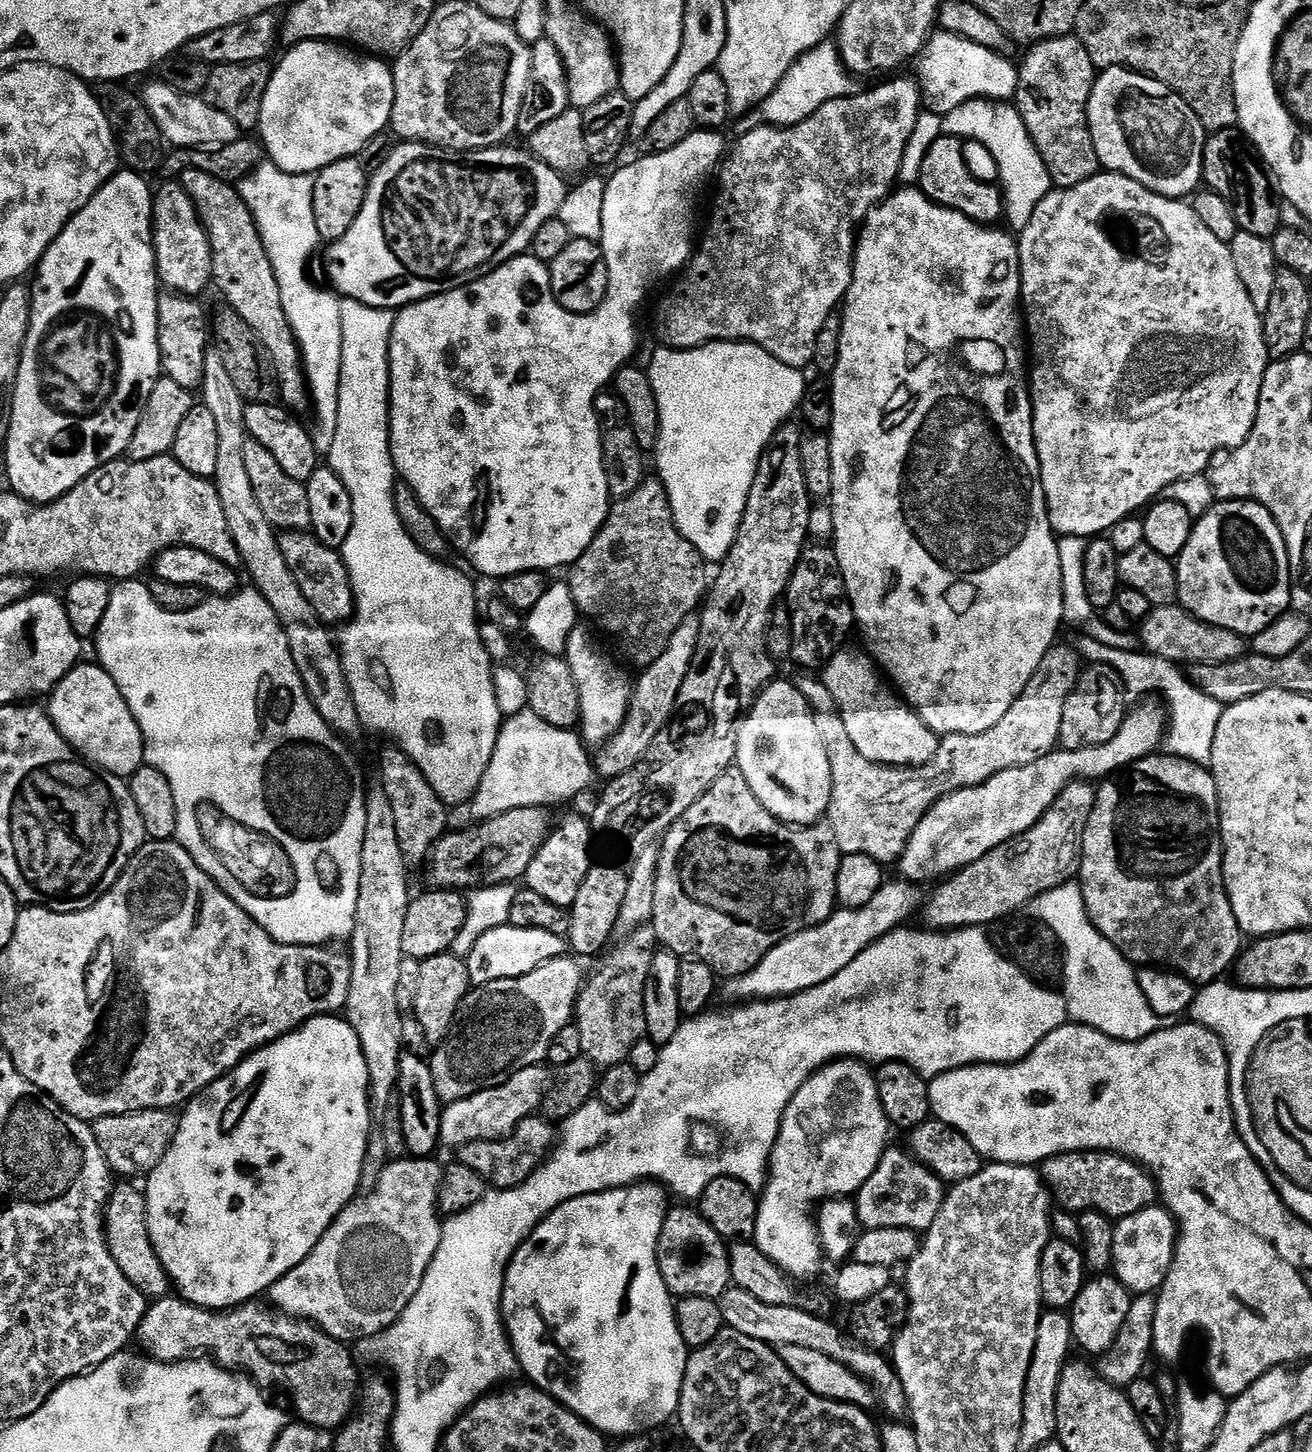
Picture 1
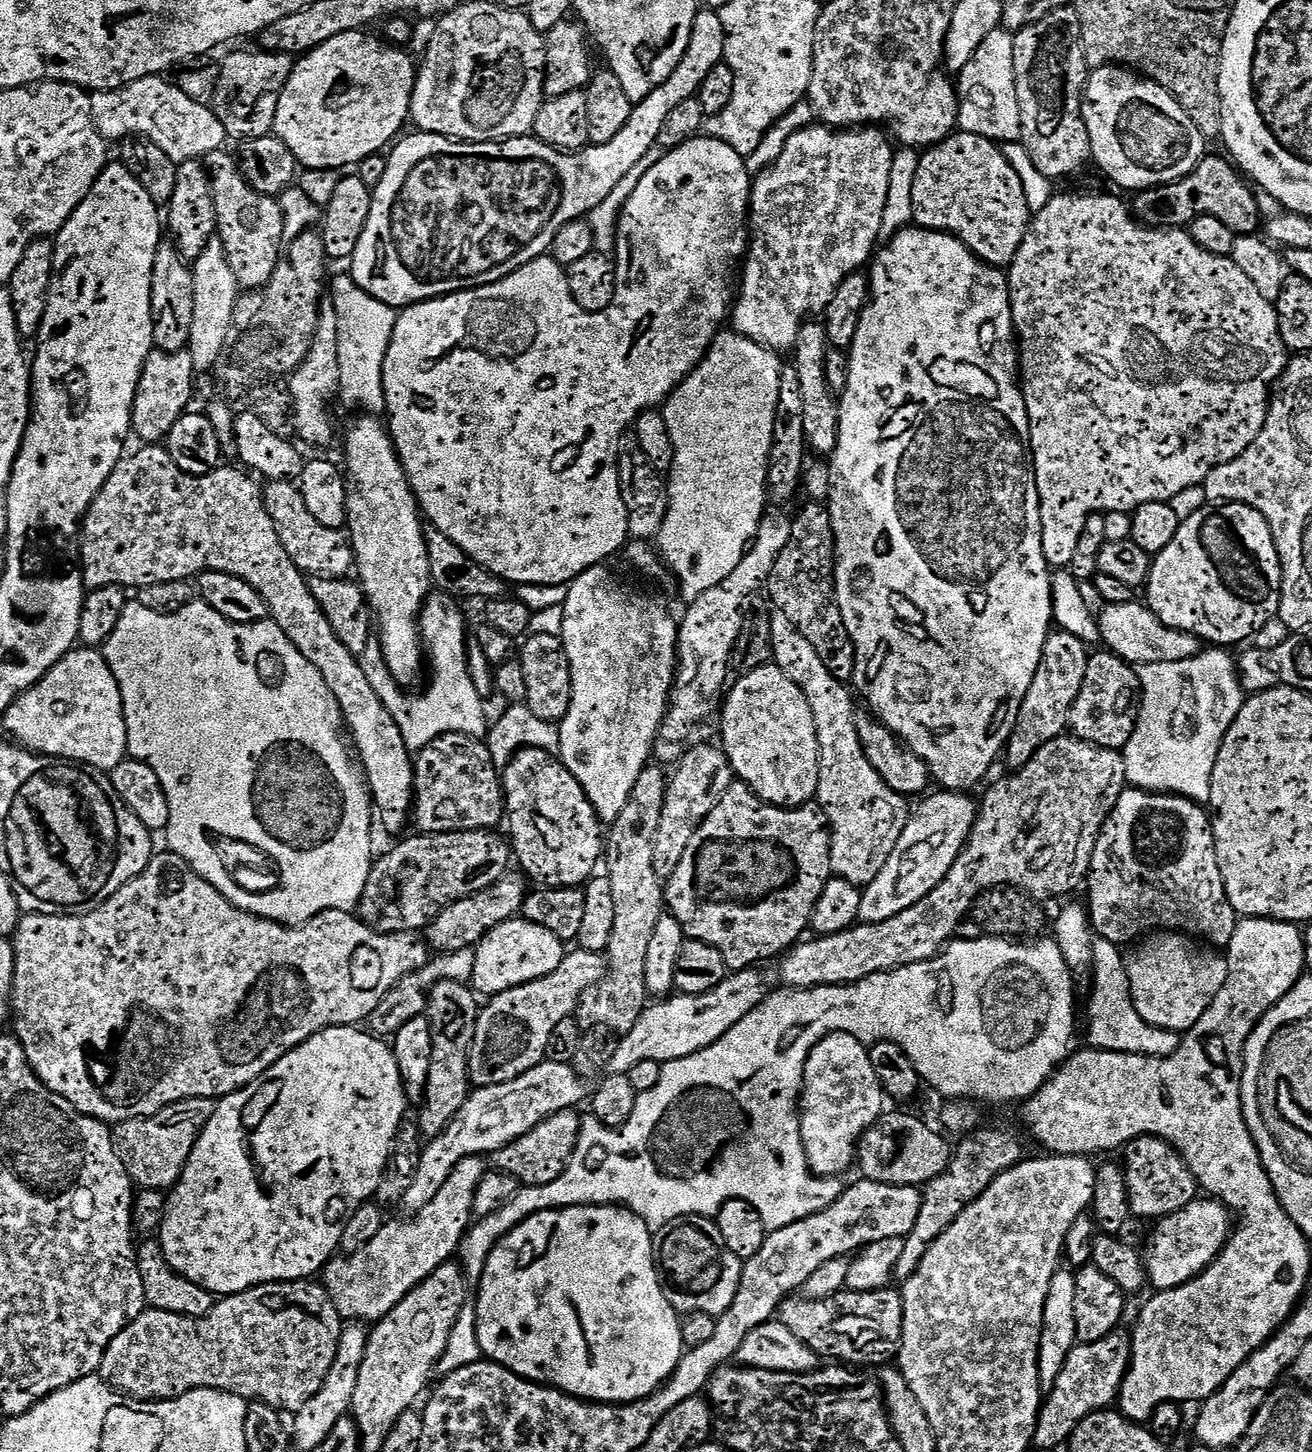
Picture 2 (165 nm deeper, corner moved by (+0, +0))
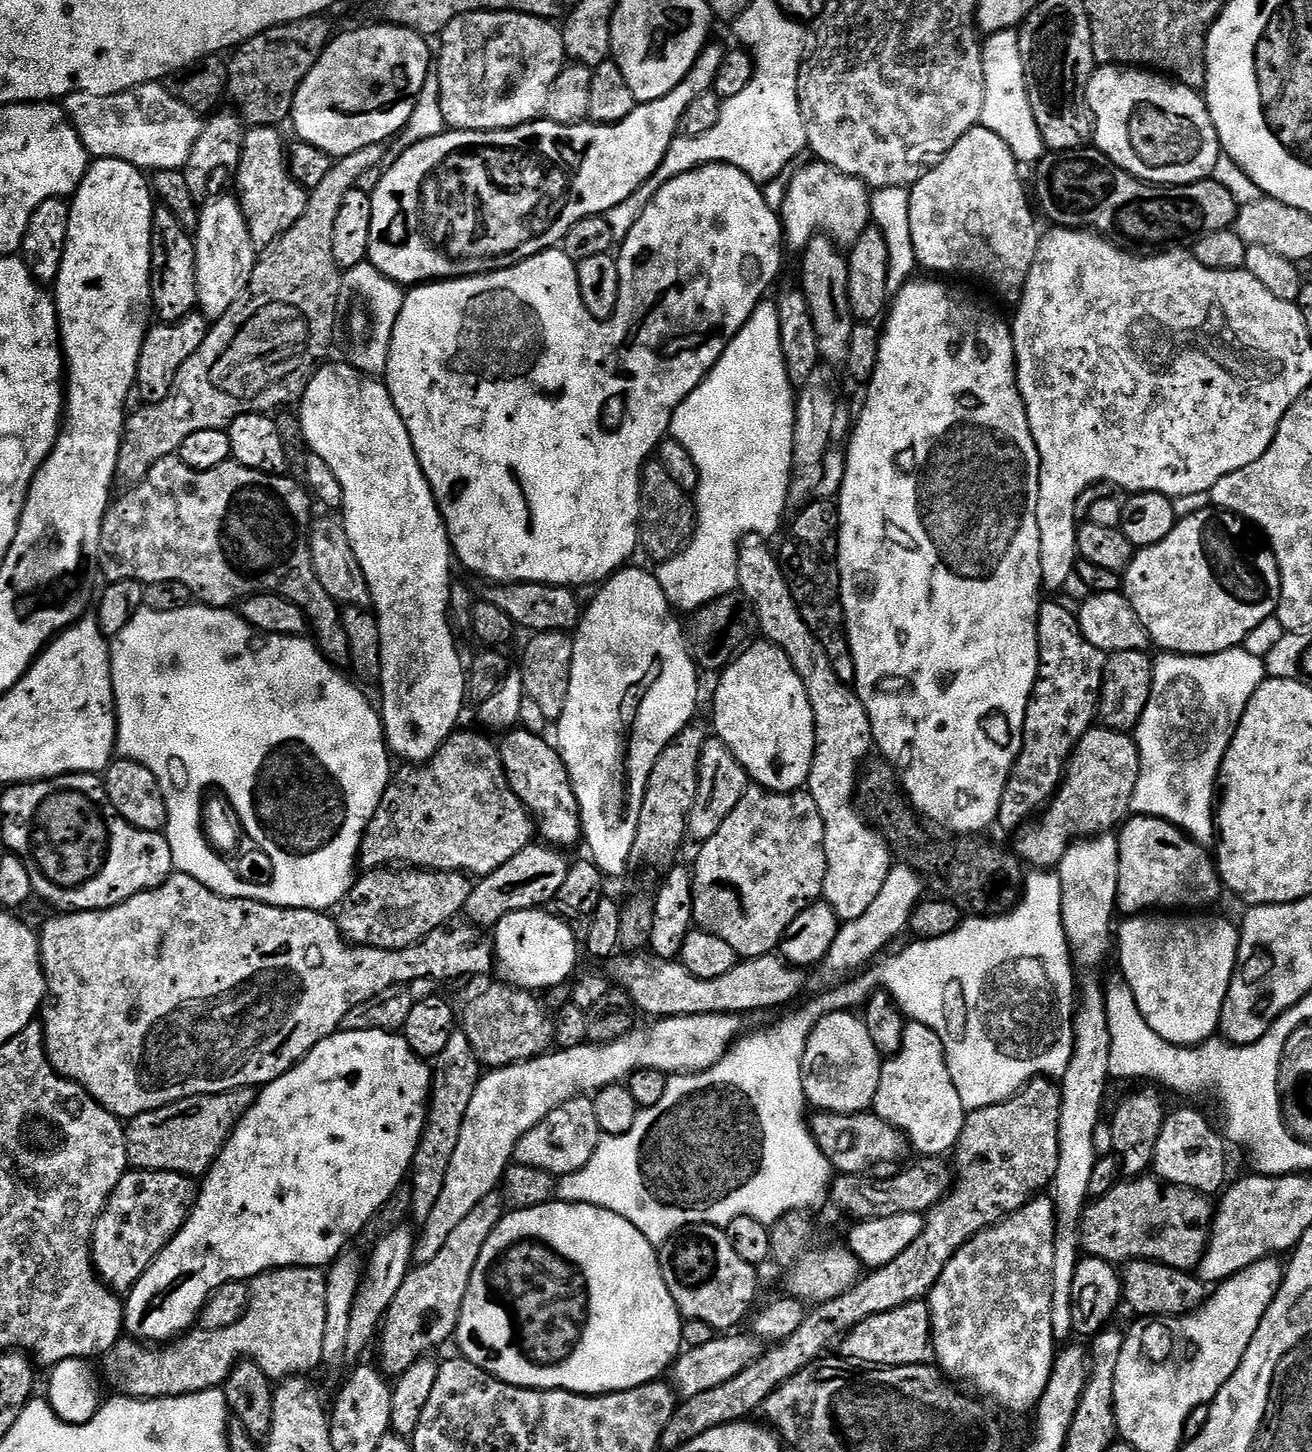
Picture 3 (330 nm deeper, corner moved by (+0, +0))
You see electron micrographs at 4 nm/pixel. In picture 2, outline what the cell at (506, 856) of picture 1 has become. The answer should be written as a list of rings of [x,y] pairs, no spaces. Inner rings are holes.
[[[485,830],[482,832],[433,832],[431,834],[415,834],[409,840],[401,839],[400,845],[397,848],[392,848],[384,857],[377,859],[373,863],[370,874],[368,875],[368,881],[364,887],[364,892],[360,896],[360,903],[358,905],[359,919],[363,920],[369,928],[372,928],[376,932],[383,932],[385,934],[389,932],[415,932],[419,933],[421,930],[427,929],[428,925],[440,915],[441,911],[448,907],[449,904],[453,904],[456,900],[465,900],[468,896],[475,896],[478,892],[485,892],[491,884],[497,884],[501,878],[503,878],[509,871],[510,865],[510,848],[507,843],[504,844],[496,837],[497,833],[492,830]]]

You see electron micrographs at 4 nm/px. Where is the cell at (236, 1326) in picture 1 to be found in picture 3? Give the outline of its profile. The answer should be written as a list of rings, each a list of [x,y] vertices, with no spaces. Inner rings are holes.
[[[274,1268],[271,1272],[263,1272],[261,1276],[253,1276],[250,1281],[250,1297],[248,1300],[248,1309],[244,1312],[243,1318],[236,1322],[234,1326],[226,1326],[222,1330],[214,1330],[213,1332],[201,1332],[199,1330],[189,1331],[187,1334],[165,1343],[155,1352],[155,1347],[145,1346],[141,1341],[135,1338],[122,1338],[109,1352],[104,1353],[102,1363],[104,1363],[104,1372],[102,1368],[102,1376],[108,1384],[121,1396],[131,1396],[134,1400],[161,1400],[167,1396],[189,1396],[195,1392],[205,1392],[211,1388],[218,1388],[228,1381],[228,1375],[232,1373],[232,1367],[241,1360],[252,1360],[262,1369],[269,1380],[273,1382],[283,1382],[293,1378],[304,1378],[315,1370],[319,1364],[325,1363],[324,1359],[324,1339],[326,1338],[326,1282],[327,1275],[319,1268]]]

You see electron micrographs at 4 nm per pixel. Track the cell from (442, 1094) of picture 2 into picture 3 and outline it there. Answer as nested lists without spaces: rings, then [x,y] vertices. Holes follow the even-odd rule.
[[[462,1030],[453,1032],[446,1050],[435,1057],[432,1074],[432,1095],[428,1106],[428,1121],[424,1123],[424,1133],[418,1142],[418,1150],[412,1159],[410,1184],[412,1180],[412,1216],[417,1225],[423,1226],[430,1218],[430,1210],[438,1202],[446,1182],[446,1170],[450,1170],[450,1158],[458,1147],[458,1134],[462,1134],[462,1122],[466,1122],[466,1110],[470,1098],[482,1075],[482,1065],[477,1060],[466,1034]]]

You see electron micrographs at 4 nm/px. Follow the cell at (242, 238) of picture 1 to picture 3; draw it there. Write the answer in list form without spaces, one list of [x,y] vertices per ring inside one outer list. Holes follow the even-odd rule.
[[[276,126],[270,128],[249,127],[243,133],[240,141],[238,163],[234,169],[234,175],[236,175],[234,192],[239,199],[241,210],[244,211],[252,243],[260,250],[270,247],[283,232],[290,230],[290,226],[294,226],[294,222],[298,222],[298,218],[302,218],[308,205],[308,192],[288,170],[286,143],[284,144],[283,138],[280,137],[280,131],[281,129]]]

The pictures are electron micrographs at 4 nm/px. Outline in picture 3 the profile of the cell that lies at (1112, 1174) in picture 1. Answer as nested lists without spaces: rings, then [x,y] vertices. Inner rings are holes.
[[[1192,1108],[1169,1111],[1164,1118],[1162,1134],[1158,1136],[1158,1146],[1154,1146],[1152,1168],[1155,1175],[1166,1184],[1177,1184],[1203,1192],[1209,1198],[1215,1197],[1228,1180],[1228,1156],[1224,1153],[1226,1140],[1221,1133],[1220,1136],[1212,1129],[1211,1122]]]

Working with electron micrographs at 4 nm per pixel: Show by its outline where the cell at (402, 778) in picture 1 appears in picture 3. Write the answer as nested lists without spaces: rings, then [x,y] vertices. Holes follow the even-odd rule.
[[[179,455],[167,456],[158,462],[154,462],[152,467],[141,480],[135,481],[131,485],[129,492],[124,492],[115,497],[109,503],[108,512],[102,522],[102,534],[100,535],[100,555],[98,557],[98,568],[104,571],[105,581],[113,580],[136,580],[140,584],[157,584],[158,582],[182,582],[192,592],[193,597],[199,603],[206,604],[210,608],[227,608],[231,609],[237,602],[243,602],[250,596],[256,596],[260,592],[269,592],[275,596],[286,598],[294,602],[307,618],[310,625],[311,635],[318,645],[324,657],[331,664],[344,666],[349,663],[348,655],[350,646],[346,638],[346,630],[342,626],[340,617],[341,609],[336,601],[326,594],[326,589],[322,587],[322,582],[318,582],[318,574],[314,574],[314,566],[310,558],[310,545],[308,545],[308,533],[310,531],[310,515],[308,511],[314,505],[313,497],[310,495],[307,487],[299,479],[291,480],[291,475],[271,476],[258,470],[250,470],[246,466],[237,464],[235,460],[228,459],[222,466],[214,466],[214,470],[205,472],[195,472],[190,466],[186,466],[180,461]]]

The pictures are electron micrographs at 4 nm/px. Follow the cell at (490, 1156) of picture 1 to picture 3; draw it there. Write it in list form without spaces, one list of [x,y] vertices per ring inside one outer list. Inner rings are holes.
[[[577,1094],[571,1100],[562,1102],[538,1126],[521,1138],[516,1144],[515,1163],[526,1166],[538,1166],[538,1170],[546,1170],[557,1178],[569,1176],[571,1172],[582,1170],[590,1158],[594,1158],[594,1150],[600,1145],[602,1133],[598,1126],[598,1117],[594,1115],[594,1102],[584,1094]]]

